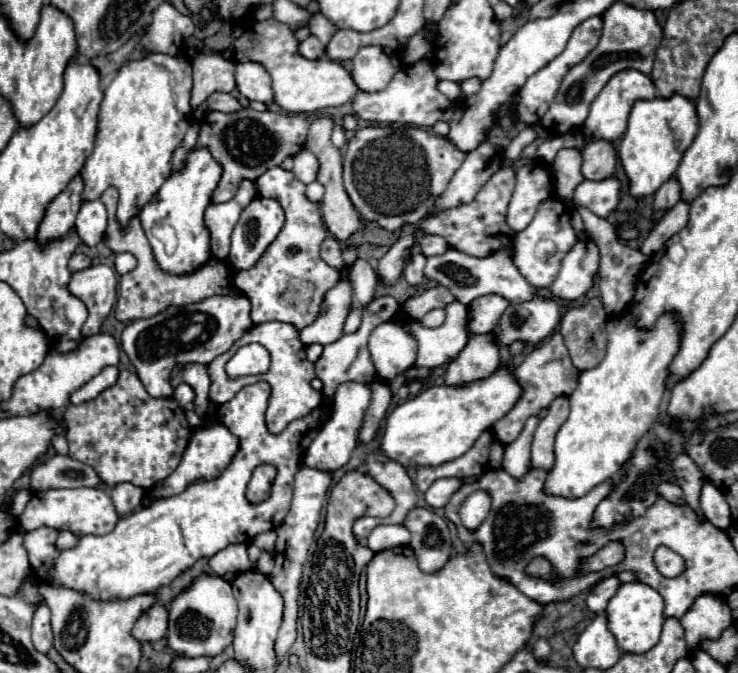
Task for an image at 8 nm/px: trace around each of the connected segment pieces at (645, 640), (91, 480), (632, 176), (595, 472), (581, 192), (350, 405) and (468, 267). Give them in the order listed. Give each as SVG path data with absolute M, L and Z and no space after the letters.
M642 582L622 584L606 608L608 630L614 634L620 650L632 652L632 654L642 654L642 652L648 652L650 648L654 648L660 640L660 632L662 632L662 624L664 624L662 610L664 610L662 596L654 588L650 588Z
M54 454L48 460L40 462L38 466L32 466L30 470L30 488L34 492L50 488L80 488L80 486L94 488L98 484L100 484L98 474L90 466L70 456Z
M674 94L672 98L654 98L654 100L638 100L632 106L628 128L620 142L620 162L630 180L628 192L634 198L652 196L670 176L674 176L684 152L692 144L698 132L698 116L692 100Z
M630 314L616 316L608 320L608 350L604 360L592 368L584 370L578 378L578 386L570 396L570 416L560 426L556 434L554 444L554 466L548 470L544 490L550 496L562 496L562 498L582 498L586 496L594 486L614 478L614 474L624 466L624 462L630 458L632 450L636 448L638 440L652 428L652 424L658 420L658 406L666 392L666 376L668 366L672 358L678 352L680 346L680 322L674 314L664 314L652 330L640 330L634 324L634 318Z
M606 178L600 182L584 180L572 198L574 208L588 208L592 214L606 218L620 200L620 182L616 178Z
M344 382L342 386L338 386L336 396L332 400L332 408L330 408L330 418L324 422L324 426L320 428L318 436L314 438L314 442L310 444L310 448L304 456L306 466L320 468L320 470L336 470L336 468L342 468L350 460L350 454L352 454L354 446L358 444L358 430L362 426L364 412L370 404L370 396L372 396L372 392L370 392L368 384Z
M450 248L446 254L430 256L426 260L424 276L430 280L436 280L440 286L448 288L456 296L456 300L460 300L466 306L474 298L480 298L484 294L498 294L514 304L526 302L526 300L538 296L536 288L518 272L518 268L512 264L512 258L504 250L496 252L492 256L486 256L486 258L474 258L474 256L462 254L460 250Z

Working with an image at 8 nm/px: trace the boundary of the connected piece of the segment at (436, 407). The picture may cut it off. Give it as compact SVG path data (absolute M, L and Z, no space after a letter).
M498 368L490 378L468 386L430 386L418 396L396 406L386 418L378 450L400 466L440 466L462 456L498 418L510 412L522 390L512 376L512 368Z

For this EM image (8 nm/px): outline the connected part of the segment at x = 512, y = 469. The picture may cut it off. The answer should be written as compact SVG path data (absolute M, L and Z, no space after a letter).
M532 416L522 434L504 448L504 458L502 458L502 468L514 476L514 478L522 478L530 468L532 468L532 462L530 462L530 444L532 444L532 438L534 438L534 430L538 426L540 418L538 416Z

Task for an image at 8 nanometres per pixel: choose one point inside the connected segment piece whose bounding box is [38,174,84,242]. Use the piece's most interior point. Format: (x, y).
(59, 218)

